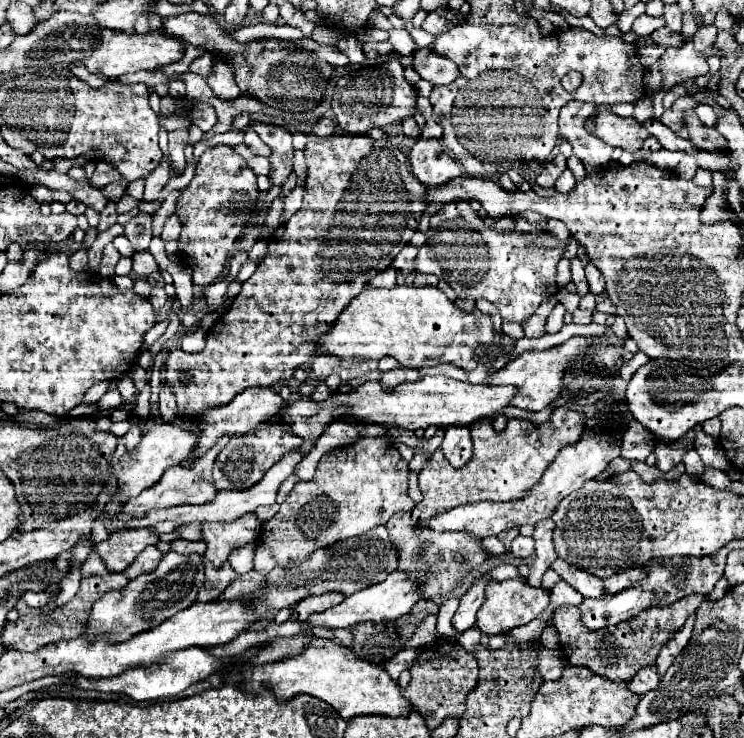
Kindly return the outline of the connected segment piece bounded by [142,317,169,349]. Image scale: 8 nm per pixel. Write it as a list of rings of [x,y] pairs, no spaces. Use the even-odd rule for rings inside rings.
[[[169,318],[157,323],[147,334],[145,334],[143,339],[142,349],[149,349],[153,343],[159,339],[166,331],[169,324]]]

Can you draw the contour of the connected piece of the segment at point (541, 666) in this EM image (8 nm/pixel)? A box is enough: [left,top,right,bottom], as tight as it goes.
[537,648,565,680]

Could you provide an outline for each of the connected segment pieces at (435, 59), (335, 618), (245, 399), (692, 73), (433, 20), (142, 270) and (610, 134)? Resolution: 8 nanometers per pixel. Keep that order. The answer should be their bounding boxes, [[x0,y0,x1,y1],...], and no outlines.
[[413,48,457,84],[307,570,421,628],[181,388,283,466],[660,40,709,90],[421,10,449,36],[133,250,157,278],[595,112,649,152]]

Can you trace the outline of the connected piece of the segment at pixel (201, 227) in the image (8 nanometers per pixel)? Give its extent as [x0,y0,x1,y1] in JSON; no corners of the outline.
[175,146,257,286]

